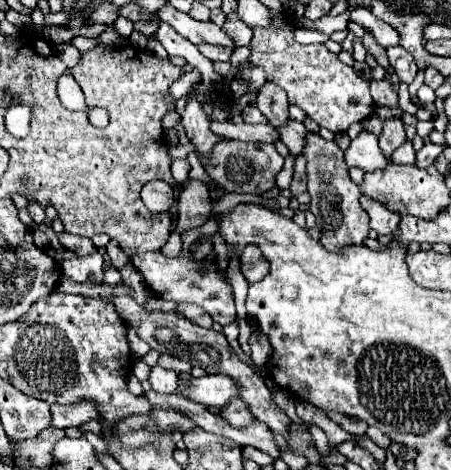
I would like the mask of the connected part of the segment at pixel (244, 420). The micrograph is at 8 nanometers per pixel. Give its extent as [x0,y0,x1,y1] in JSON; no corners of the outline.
[220,398,256,428]

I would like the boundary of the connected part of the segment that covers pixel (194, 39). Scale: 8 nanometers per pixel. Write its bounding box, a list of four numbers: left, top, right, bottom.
[158,4,236,50]

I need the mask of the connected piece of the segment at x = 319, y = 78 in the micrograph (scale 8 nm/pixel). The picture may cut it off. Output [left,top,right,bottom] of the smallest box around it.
[250,10,376,132]

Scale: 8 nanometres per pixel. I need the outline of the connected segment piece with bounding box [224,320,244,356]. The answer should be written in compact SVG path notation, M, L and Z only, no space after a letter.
M236 320L234 324L230 324L230 326L226 326L226 328L224 328L224 334L226 334L230 346L234 348L234 352L243 356L244 351L240 348L240 344L238 344L238 320Z

